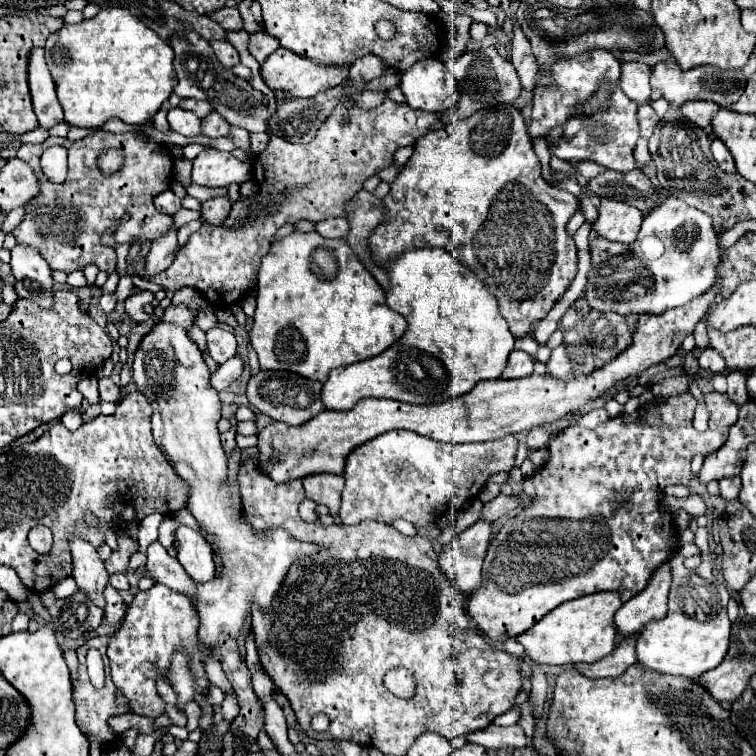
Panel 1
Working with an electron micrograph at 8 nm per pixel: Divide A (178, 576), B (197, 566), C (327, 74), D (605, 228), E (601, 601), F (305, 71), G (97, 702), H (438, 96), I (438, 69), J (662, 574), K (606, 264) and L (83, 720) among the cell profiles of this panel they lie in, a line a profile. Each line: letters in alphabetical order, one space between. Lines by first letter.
A
B
C F
D
E
G L
H I
J
K

